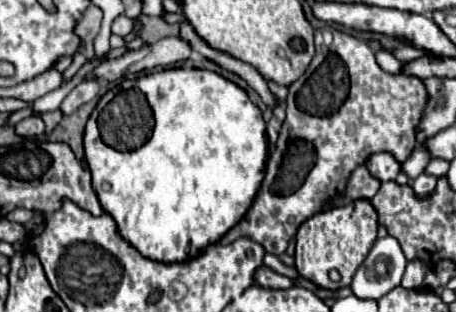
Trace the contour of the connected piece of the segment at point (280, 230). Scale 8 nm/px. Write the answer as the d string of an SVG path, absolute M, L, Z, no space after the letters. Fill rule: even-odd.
M322 27L316 31L316 55L306 73L288 87L286 119L280 129L280 141L270 151L266 163L266 175L258 189L258 195L244 215L220 241L234 241L248 237L260 243L268 253L282 255L288 241L296 235L298 227L316 215L332 207L336 197L346 195L346 185L352 171L364 165L366 159L380 151L408 154L416 143L416 123L422 115L422 101L426 101L426 89L414 75L386 73L374 57L368 43L338 31L336 27ZM328 55L336 55L348 69L350 91L346 101L328 115L312 115L310 111L296 109L296 95L306 79L324 63Z

